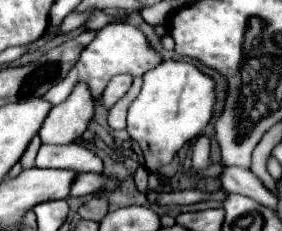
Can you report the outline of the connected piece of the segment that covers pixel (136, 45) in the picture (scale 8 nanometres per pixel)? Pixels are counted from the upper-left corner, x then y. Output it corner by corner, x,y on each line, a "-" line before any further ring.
109,22
105,28
101,28
93,42
81,52
79,62
73,66
73,70
61,80
57,82
45,96
43,100
47,100
49,104
57,106
61,104
73,90
73,86
77,82
87,82
89,88
93,90
93,96
99,98
107,86
107,82
117,76
117,74
131,74
131,76
143,76
147,70
155,68
161,62
159,54
149,46
149,40
145,38
145,34
141,30
137,30
135,26
131,26
129,22

